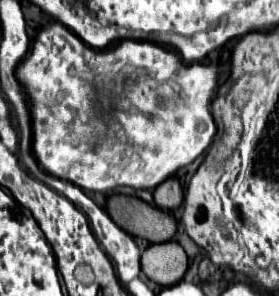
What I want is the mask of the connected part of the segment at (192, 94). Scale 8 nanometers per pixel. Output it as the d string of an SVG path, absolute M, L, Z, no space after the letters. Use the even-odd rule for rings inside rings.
M52 23L52 25L42 27L36 33L30 53L24 57L24 61L16 69L16 77L18 77L18 81L22 85L24 95L26 95L26 101L28 101L28 109L30 109L30 117L32 117L32 145L34 145L32 149L34 149L34 155L36 155L38 163L50 175L60 177L60 179L66 179L66 181L72 181L74 185L78 185L78 187L82 187L86 191L106 193L106 191L112 191L112 189L122 187L122 185L128 185L128 187L134 187L134 189L156 189L160 183L164 183L166 179L170 179L176 171L190 164L204 153L216 135L216 123L214 123L214 117L212 117L212 111L210 111L210 103L212 103L214 93L218 89L220 67L216 63L210 63L210 65L204 65L204 63L184 65L184 61L178 57L176 51L170 51L170 49L150 41L120 41L118 45L114 45L108 51L107 49L105 51L102 50L99 54L99 50L91 49L79 37L76 37L72 31L68 31L64 25ZM150 126L166 127L168 133L164 131L164 133L158 133L158 137L150 139L148 137L148 127Z

